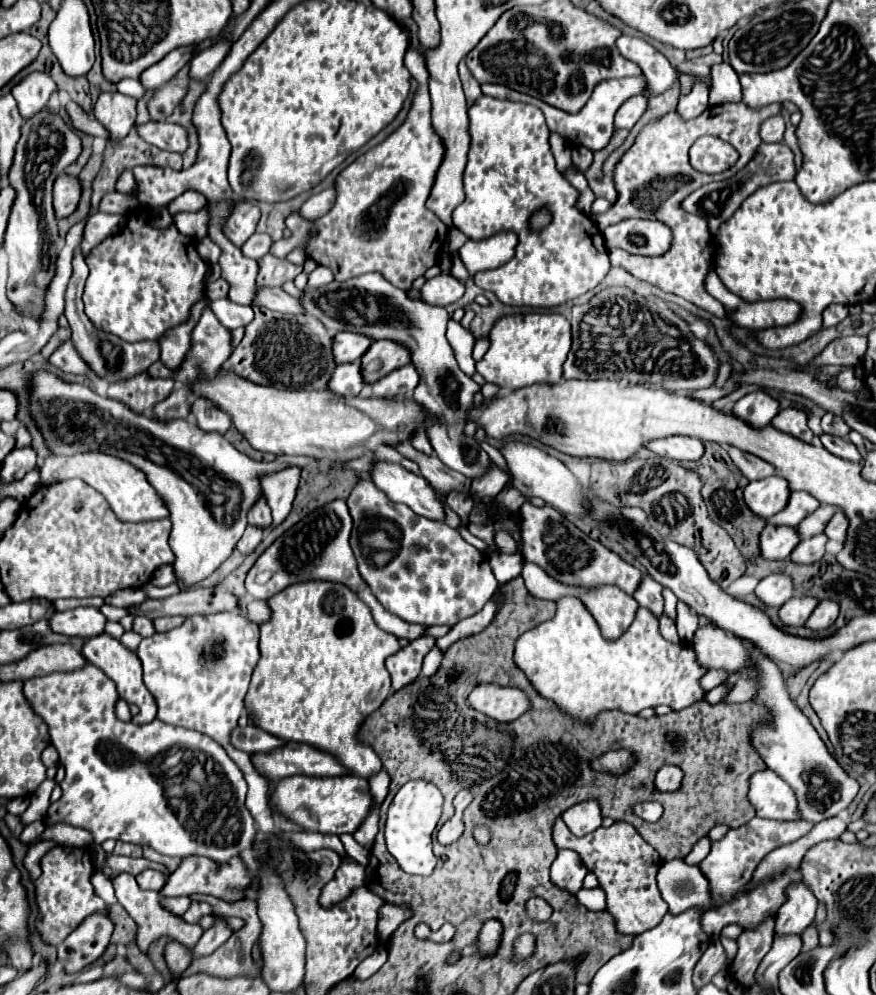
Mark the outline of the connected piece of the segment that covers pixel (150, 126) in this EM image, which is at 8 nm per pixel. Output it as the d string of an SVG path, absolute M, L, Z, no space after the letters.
M149 121L145 125L139 125L137 131L147 143L151 143L159 149L165 149L165 151L185 153L189 147L187 129L181 125L173 125L167 121L157 121L157 123Z

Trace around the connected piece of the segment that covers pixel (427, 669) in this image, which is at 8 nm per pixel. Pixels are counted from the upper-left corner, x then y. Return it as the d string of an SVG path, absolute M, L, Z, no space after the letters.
M435 647L435 649L431 649L431 653L425 657L425 661L423 661L423 671L421 671L421 675L433 675L437 669L439 669L439 665L441 665L441 657L443 657L443 653Z

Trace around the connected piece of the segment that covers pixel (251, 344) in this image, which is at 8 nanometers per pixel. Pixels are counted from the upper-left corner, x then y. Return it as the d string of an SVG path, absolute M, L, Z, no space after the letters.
M253 309L255 319L245 327L241 343L233 349L223 369L251 379L257 385L269 385L277 389L311 389L323 391L329 385L333 367L333 335L325 325L311 315L283 315L267 309Z

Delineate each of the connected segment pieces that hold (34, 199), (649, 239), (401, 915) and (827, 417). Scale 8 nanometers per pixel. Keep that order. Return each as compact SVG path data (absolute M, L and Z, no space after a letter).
M47 109L25 121L21 127L21 139L17 143L13 167L9 173L9 185L17 191L17 199L9 217L3 249L9 257L7 297L21 315L27 315L35 321L41 319L45 291L57 267L59 229L51 201L51 187L63 169L79 157L79 153L81 139L77 133L71 127L65 127L65 121L59 115L51 115Z
M623 219L617 225L603 229L605 245L619 247L635 255L663 255L671 245L671 231L661 221Z
M385 903L385 905L379 909L377 923L378 938L387 942L399 925L401 925L405 919L409 919L411 915L413 915L413 913L411 913L407 907L403 907L403 905Z
M825 413L825 415L823 415L823 419L821 419L821 429L823 429L825 433L837 435L837 437L845 437L845 435L849 433L847 423L845 423L841 417L833 415L833 413Z

